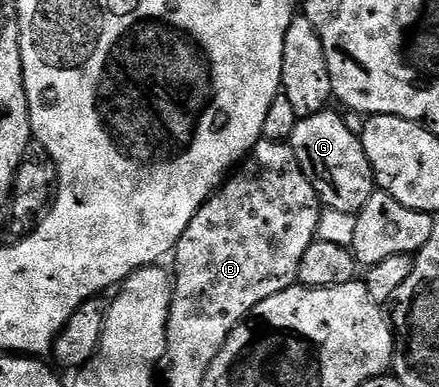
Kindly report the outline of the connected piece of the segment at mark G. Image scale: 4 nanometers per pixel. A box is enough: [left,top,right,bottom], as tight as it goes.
[290,109,377,215]

